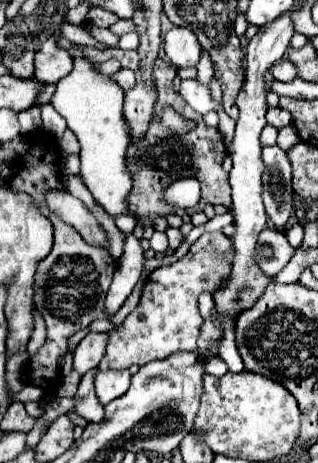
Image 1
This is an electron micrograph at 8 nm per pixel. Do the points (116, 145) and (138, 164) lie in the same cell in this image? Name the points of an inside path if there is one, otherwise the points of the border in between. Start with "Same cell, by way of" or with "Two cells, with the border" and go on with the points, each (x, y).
Two cells, with the border (133, 138), (126, 153), (126, 163), (130, 170), (130, 175), (132, 175), (132, 190), (128, 197), (128, 207), (135, 216)

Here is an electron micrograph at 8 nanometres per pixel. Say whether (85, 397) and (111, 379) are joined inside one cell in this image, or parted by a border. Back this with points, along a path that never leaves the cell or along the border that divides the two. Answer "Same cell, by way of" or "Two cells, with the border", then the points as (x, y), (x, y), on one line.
Two cells, with the border (100, 371), (97, 372), (96, 376), (94, 377), (95, 394), (97, 395), (97, 400), (99, 400), (101, 406), (104, 407)

